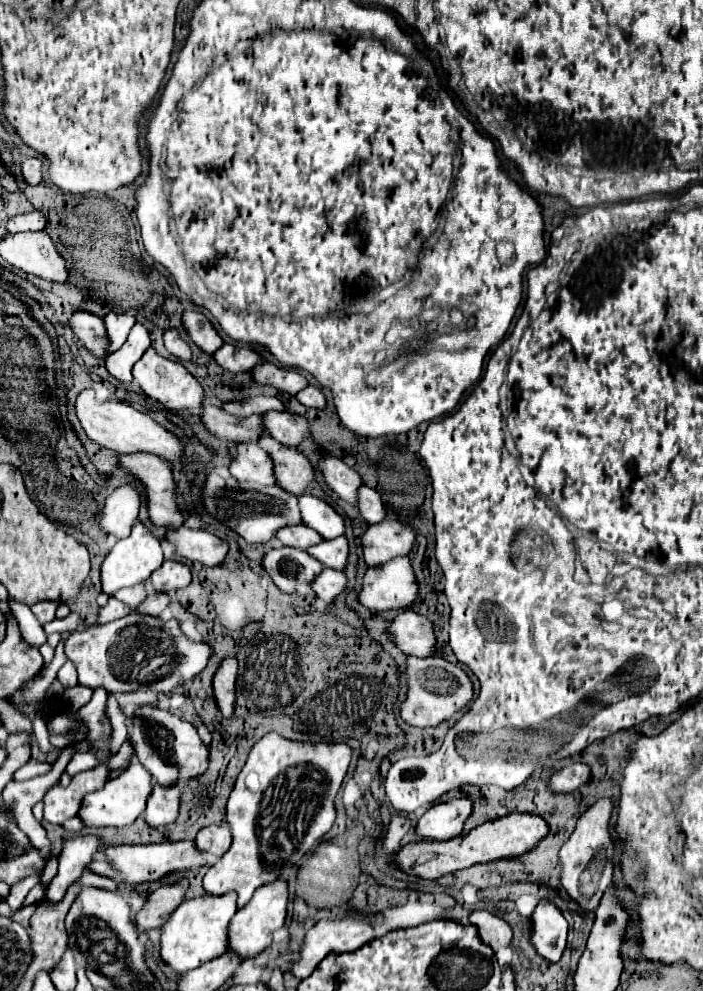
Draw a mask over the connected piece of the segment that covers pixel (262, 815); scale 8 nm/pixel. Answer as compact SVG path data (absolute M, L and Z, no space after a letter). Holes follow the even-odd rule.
M267 733L261 741L257 741L227 801L225 817L231 825L233 843L229 851L205 873L205 891L211 895L237 891L237 905L243 907L253 897L257 887L277 879L283 873L287 865L267 861L265 853L261 853L261 827L303 827L305 833L291 833L295 859L301 859L303 851L309 851L335 823L335 797L347 775L351 757L353 749L345 743L293 741L281 737L279 733ZM267 787L271 787L271 801L263 803Z

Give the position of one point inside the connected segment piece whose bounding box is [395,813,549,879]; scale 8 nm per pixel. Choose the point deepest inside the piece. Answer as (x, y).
(518, 833)

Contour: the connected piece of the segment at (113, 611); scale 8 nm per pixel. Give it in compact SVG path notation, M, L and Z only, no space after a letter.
M109 599L109 603L105 607L101 607L99 611L99 619L97 623L107 623L107 621L115 621L119 617L125 617L131 613L131 607L123 601L117 601L117 599Z

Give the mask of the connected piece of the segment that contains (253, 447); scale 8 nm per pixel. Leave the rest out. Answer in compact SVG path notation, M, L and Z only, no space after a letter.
M257 443L239 445L239 453L229 467L231 475L237 481L259 483L259 485L277 485L275 463L269 453L265 453Z

